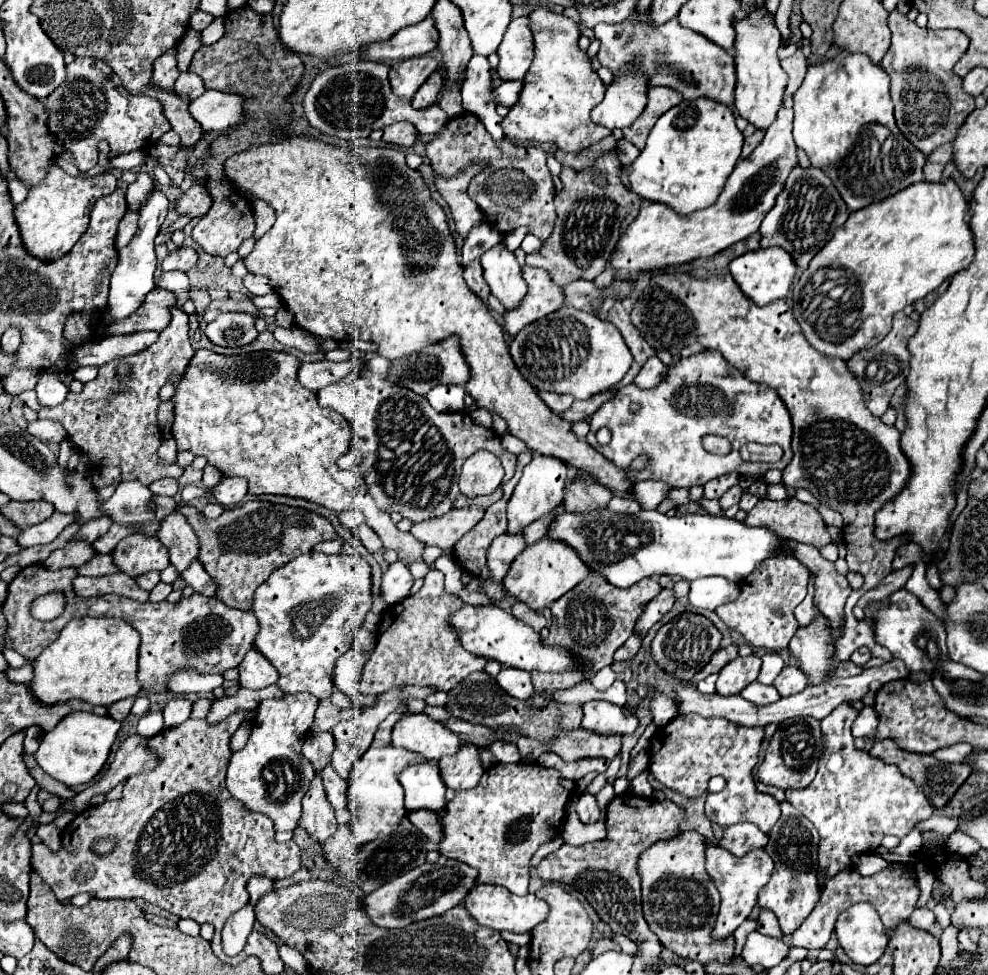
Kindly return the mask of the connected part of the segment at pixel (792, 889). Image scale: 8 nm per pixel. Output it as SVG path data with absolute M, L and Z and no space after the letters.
M783 801L781 819L773 825L773 831L769 833L769 843L765 847L765 851L775 861L775 871L771 875L771 881L761 889L759 905L777 915L785 937L789 937L817 905L817 899L819 899L817 843L819 843L819 837L815 833L813 823L809 823L807 819L801 819L797 811L787 801Z

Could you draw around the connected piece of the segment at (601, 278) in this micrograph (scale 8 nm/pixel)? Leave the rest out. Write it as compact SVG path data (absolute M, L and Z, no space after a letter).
M610 261L606 263L605 270L594 280L597 287L607 287L613 280L615 270L612 268Z

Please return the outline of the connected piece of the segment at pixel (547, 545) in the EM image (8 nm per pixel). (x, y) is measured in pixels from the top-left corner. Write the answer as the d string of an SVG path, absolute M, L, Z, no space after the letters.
M547 535L541 541L525 547L525 551L511 563L511 569L505 575L503 585L509 595L527 603L535 611L543 611L555 599L559 599L567 591L571 591L577 583L581 583L581 579L585 579L585 575L589 573L591 573L589 565L577 555L577 551L573 551L573 547L557 539L549 539Z

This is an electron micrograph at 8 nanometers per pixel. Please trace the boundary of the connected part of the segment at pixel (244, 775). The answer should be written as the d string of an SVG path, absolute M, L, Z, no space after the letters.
M309 693L285 695L285 699L265 699L259 703L253 729L243 751L231 755L227 769L227 789L247 811L267 815L275 831L293 831L301 819L301 799L315 775L313 765L301 755L301 745L309 735L319 699Z

